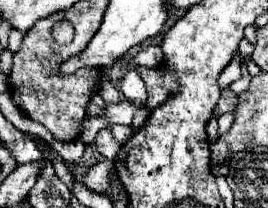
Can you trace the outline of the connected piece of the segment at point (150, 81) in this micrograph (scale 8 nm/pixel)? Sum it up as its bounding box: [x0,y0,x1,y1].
[138,66,178,110]

